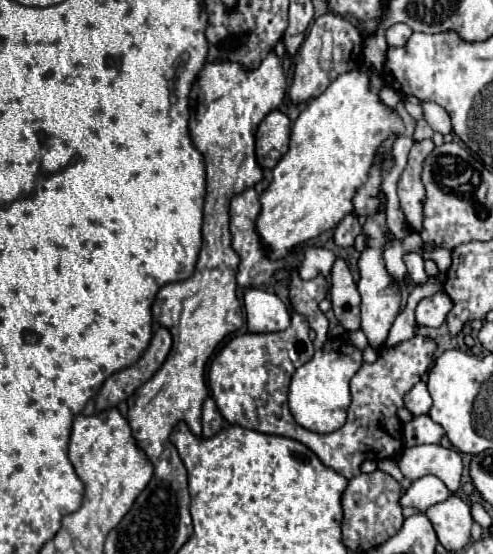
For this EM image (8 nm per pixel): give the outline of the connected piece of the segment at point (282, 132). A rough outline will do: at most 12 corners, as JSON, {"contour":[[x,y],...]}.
{"contour":[[269,112],[255,134],[263,170],[275,168],[289,146],[291,122]]}

